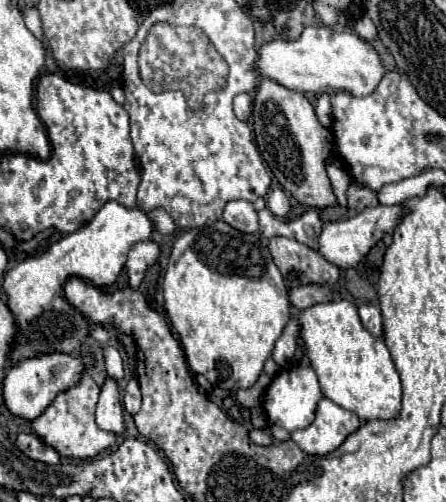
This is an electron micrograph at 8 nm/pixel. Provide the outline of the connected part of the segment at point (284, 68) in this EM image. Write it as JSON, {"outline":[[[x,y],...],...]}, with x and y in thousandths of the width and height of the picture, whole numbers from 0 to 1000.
{"outline":[[[686,54],[682,66],[659,82],[614,78],[587,86],[570,133],[587,157],[610,157],[655,181],[709,189],[744,189],[753,181],[830,189],[865,141],[848,106],[825,82],[807,78],[803,70],[753,62],[744,54]]]}

